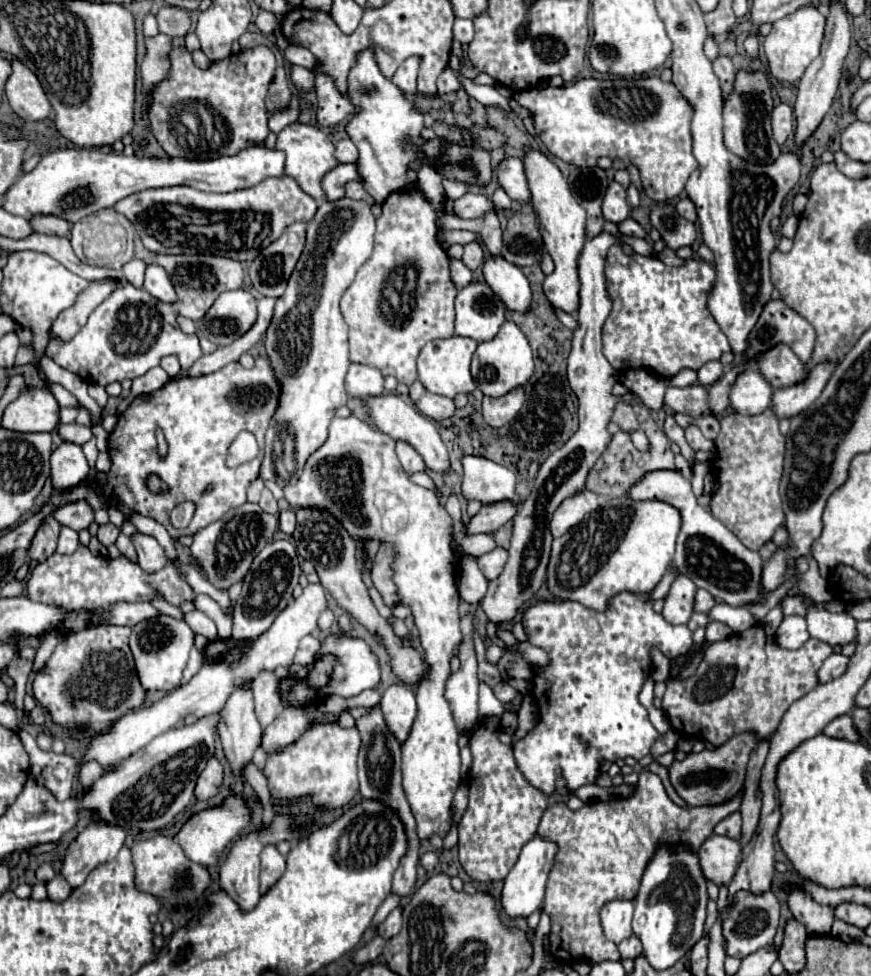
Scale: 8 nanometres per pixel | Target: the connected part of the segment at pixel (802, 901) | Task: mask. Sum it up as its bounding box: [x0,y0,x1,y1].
[789,889,833,935]

